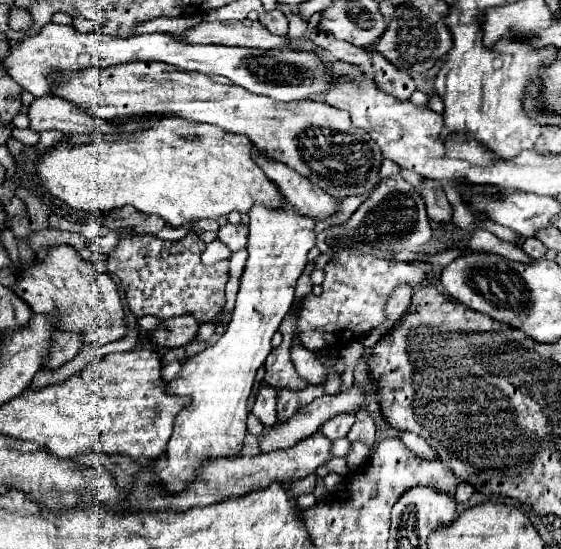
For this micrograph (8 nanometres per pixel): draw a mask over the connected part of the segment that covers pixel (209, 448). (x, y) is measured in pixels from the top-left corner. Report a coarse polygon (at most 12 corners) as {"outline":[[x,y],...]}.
{"outline":[[249,212],[231,320],[183,362],[191,396],[155,462],[181,492],[203,460],[237,456],[247,398],[293,304],[315,222]]}

